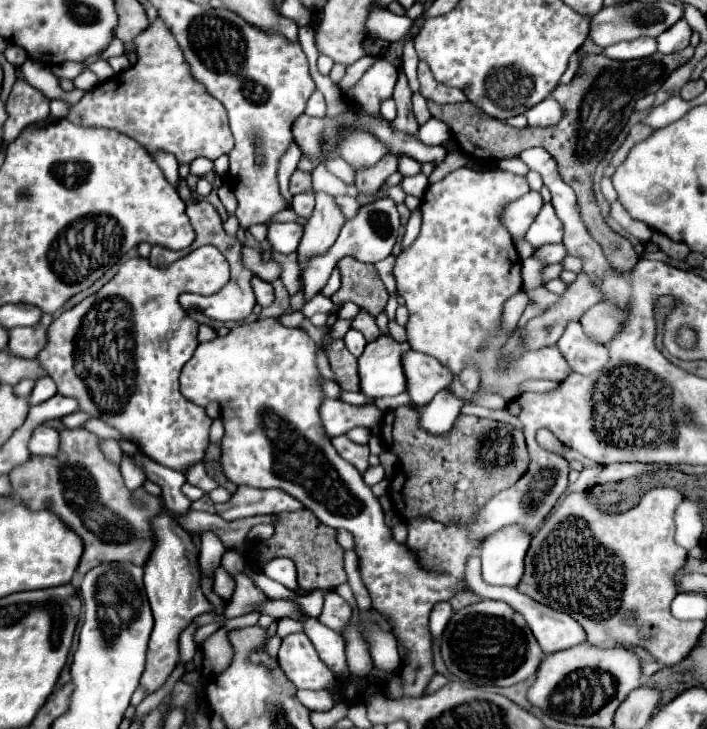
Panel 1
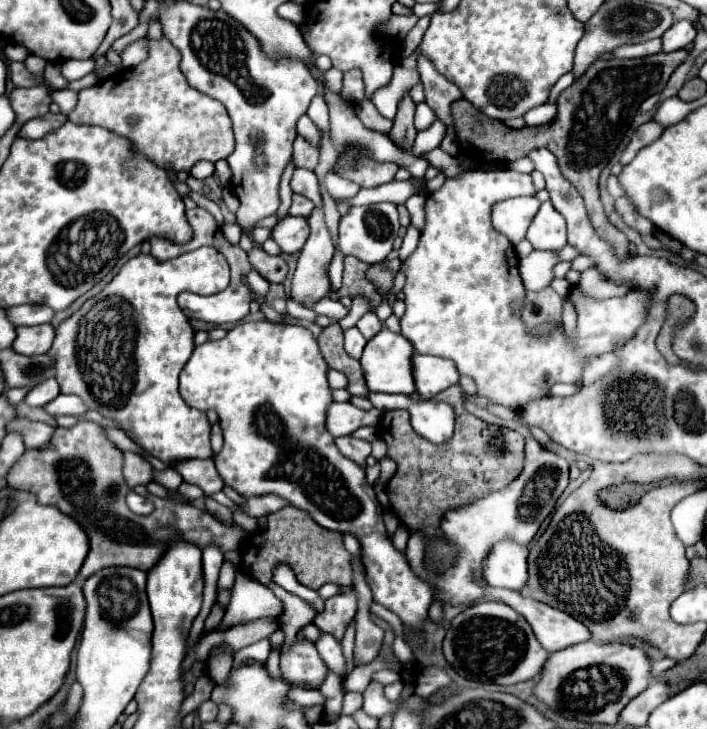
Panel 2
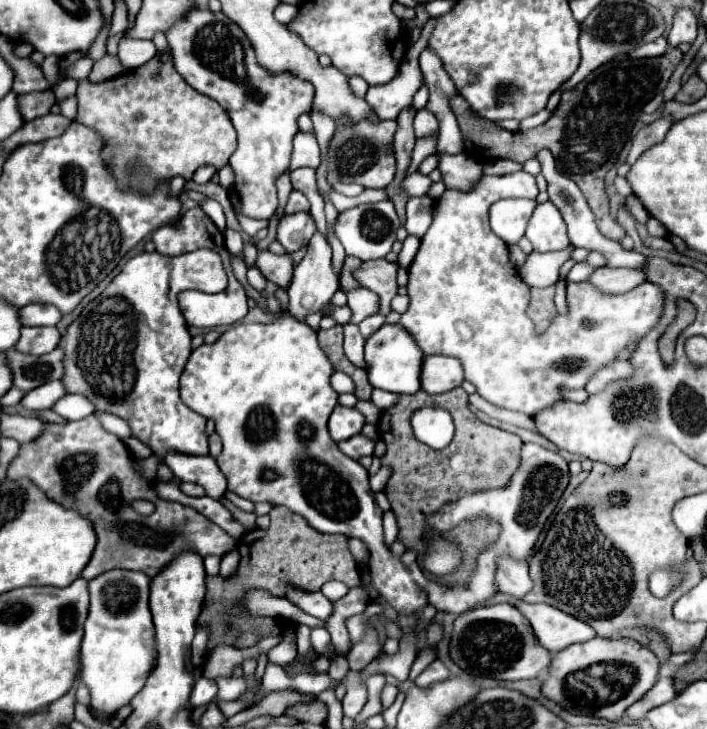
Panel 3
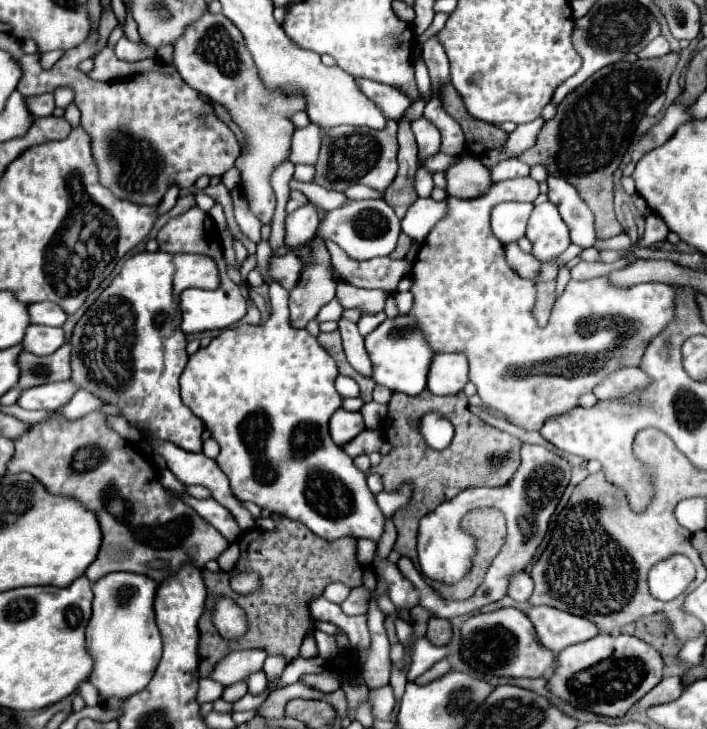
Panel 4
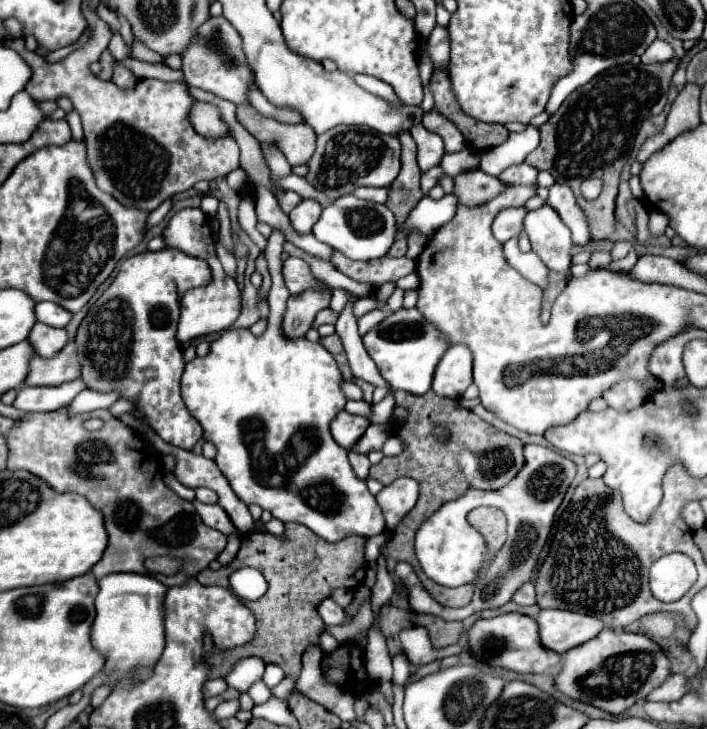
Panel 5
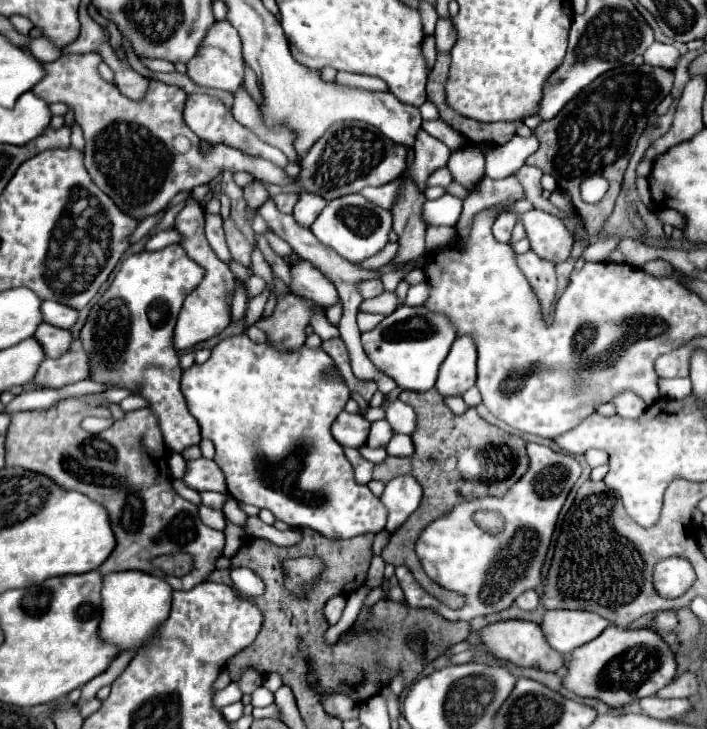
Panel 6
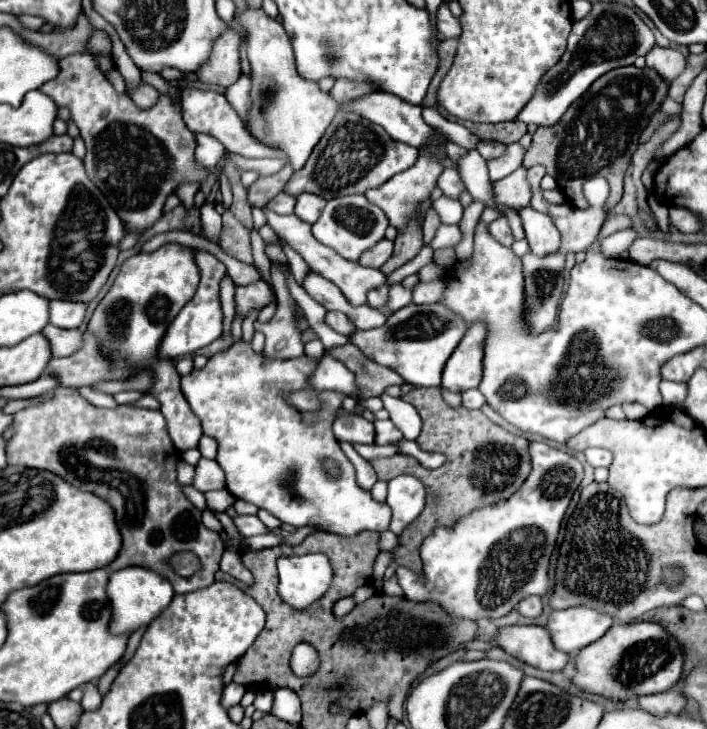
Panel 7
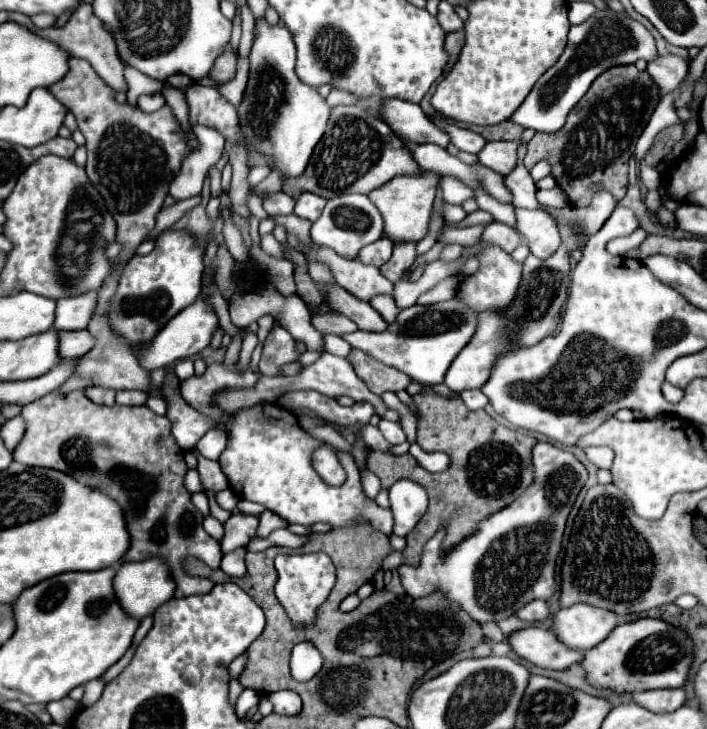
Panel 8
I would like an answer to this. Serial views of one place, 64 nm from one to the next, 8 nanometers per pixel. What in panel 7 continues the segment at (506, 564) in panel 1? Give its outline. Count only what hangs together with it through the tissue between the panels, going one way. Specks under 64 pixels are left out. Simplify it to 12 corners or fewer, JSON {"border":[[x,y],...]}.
{"border":[[528,596],[518,604],[518,612],[538,618],[544,608],[542,598]]}

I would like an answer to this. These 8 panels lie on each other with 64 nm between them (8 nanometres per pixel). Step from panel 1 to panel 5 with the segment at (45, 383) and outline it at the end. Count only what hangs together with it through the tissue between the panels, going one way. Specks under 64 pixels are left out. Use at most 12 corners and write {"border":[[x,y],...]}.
{"border":[[82,380],[56,388],[22,386],[12,406],[50,412],[86,390]]}

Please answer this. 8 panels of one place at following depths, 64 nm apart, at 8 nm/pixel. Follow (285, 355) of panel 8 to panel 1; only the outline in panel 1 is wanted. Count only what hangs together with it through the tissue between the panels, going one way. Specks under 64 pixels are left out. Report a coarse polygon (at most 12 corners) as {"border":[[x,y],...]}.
{"border":[[316,192],[316,208],[298,246],[300,274],[310,258],[336,242],[342,216],[336,200]]}

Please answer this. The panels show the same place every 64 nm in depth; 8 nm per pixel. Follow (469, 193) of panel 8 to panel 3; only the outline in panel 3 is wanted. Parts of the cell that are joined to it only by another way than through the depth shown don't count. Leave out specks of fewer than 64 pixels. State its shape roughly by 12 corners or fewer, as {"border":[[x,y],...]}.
{"border":[[420,172],[404,180],[410,196],[426,196],[432,180]]}

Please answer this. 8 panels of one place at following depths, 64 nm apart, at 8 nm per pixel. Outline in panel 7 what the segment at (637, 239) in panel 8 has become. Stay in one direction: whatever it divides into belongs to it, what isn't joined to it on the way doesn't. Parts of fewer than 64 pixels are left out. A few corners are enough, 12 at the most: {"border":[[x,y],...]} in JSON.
{"border":[[632,228],[602,240],[601,252],[617,258],[632,246],[638,232]]}

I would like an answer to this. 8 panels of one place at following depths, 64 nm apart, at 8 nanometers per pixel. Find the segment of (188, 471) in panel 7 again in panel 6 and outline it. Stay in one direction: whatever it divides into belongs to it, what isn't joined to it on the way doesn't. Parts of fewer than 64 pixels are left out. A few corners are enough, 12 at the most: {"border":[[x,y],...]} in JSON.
{"border":[[182,454],[170,456],[172,478],[182,480],[186,470],[186,460]]}

